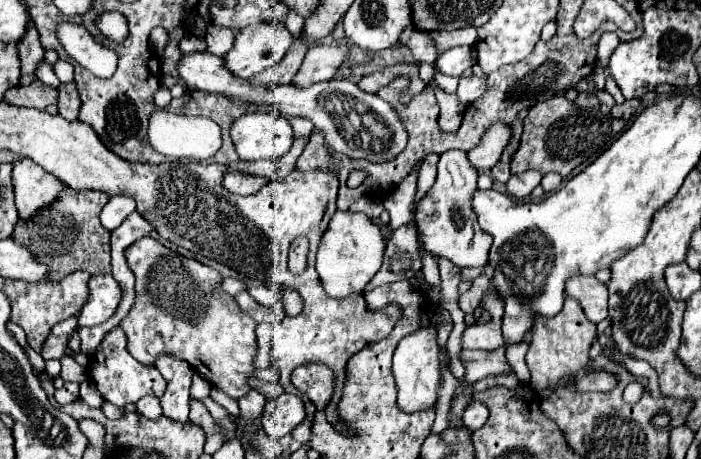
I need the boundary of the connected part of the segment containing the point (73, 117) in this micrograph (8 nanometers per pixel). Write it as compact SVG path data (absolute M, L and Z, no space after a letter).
M74 83L62 85L58 97L58 113L68 121L78 121L78 109L80 109L80 99L76 95L76 85Z

